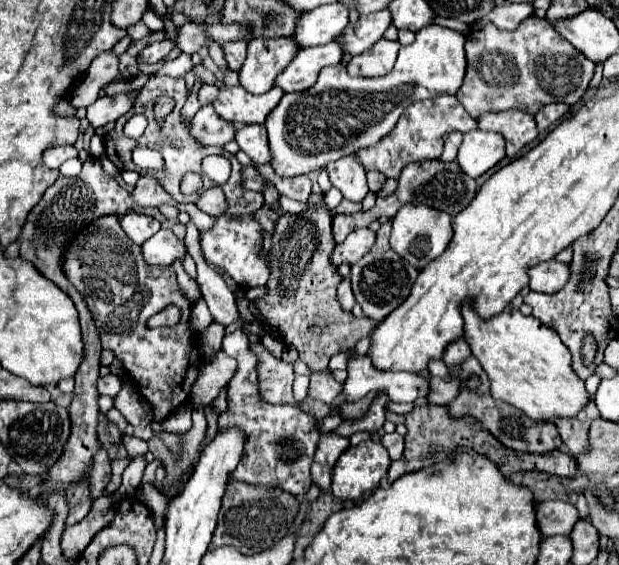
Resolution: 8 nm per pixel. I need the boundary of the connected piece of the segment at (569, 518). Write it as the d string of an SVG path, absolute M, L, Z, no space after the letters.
M543 500L535 504L535 518L541 536L569 534L571 526L579 520L577 508L559 500Z

